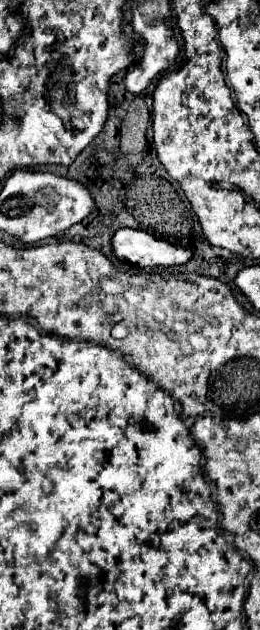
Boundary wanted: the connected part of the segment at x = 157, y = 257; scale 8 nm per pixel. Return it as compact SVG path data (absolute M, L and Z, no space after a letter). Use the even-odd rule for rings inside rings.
M119 228L111 238L113 254L133 266L177 266L191 258L191 250L157 240L151 234L135 228Z

